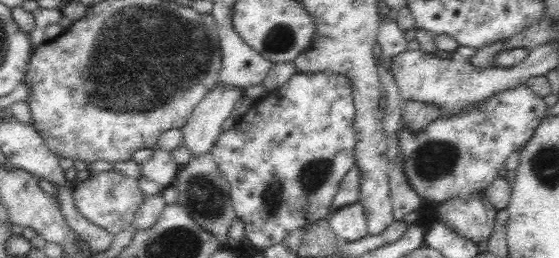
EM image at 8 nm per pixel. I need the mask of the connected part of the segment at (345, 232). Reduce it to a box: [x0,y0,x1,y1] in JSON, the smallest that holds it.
[328,202,368,241]

